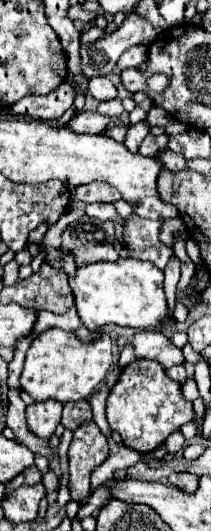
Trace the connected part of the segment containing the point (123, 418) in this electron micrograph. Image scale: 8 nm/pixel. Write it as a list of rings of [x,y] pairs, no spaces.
[[[135,360],[123,368],[117,384],[111,388],[105,416],[109,428],[121,434],[125,446],[147,454],[161,446],[171,432],[181,428],[181,424],[193,420],[193,406],[181,398],[181,386],[165,374],[159,362]]]

